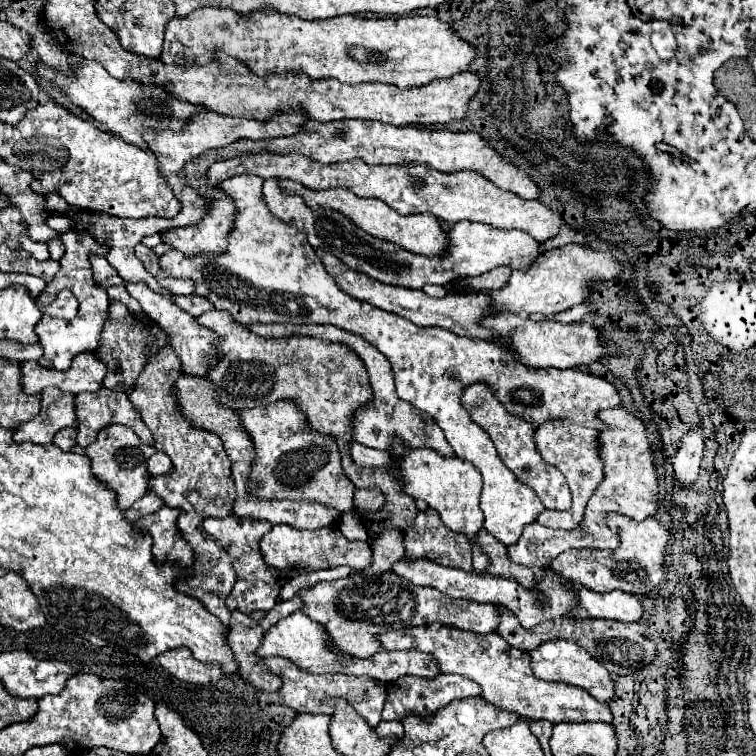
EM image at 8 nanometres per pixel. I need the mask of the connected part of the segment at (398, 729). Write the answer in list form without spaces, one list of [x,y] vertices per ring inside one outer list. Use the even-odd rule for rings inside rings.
[[[382,721],[382,723],[376,727],[376,733],[378,733],[380,737],[386,737],[386,735],[402,737],[402,735],[404,735],[404,729],[402,729],[402,725],[398,725],[398,721]]]

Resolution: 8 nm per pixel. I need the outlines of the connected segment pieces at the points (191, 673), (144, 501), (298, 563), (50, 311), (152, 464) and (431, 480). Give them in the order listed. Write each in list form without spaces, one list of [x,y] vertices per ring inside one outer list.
[[[172,649],[156,657],[156,661],[178,681],[194,683],[194,685],[208,685],[218,683],[222,673],[216,665],[202,665],[200,661],[194,661],[190,649]]]
[[[146,493],[146,497],[142,497],[142,499],[138,499],[128,511],[126,511],[126,517],[128,517],[128,521],[138,521],[140,517],[146,517],[146,515],[152,515],[152,513],[156,513],[160,507],[164,505],[164,501],[156,495],[156,493]]]
[[[274,525],[270,529],[270,533],[266,533],[260,541],[260,551],[264,561],[278,569],[278,571],[286,571],[286,573],[304,573],[304,571],[318,571],[318,569],[330,569],[330,567],[340,567],[340,565],[348,565],[354,569],[366,569],[370,567],[372,561],[372,549],[368,543],[364,541],[348,541],[340,529],[336,527],[334,533],[334,525],[316,529],[316,531],[300,531],[294,529],[290,525]]]
[[[60,291],[56,301],[50,305],[40,305],[40,309],[44,309],[46,315],[50,317],[62,317],[62,319],[74,319],[78,313],[78,301],[70,291]]]
[[[158,453],[148,459],[148,469],[152,475],[166,475],[166,473],[172,473],[172,461],[168,455]]]
[[[422,447],[414,449],[410,455],[402,459],[402,463],[398,463],[396,475],[404,485],[404,493],[408,493],[414,499],[426,501],[428,507],[438,511],[442,523],[446,523],[448,529],[462,533],[470,539],[472,567],[474,571],[486,571],[490,559],[486,557],[486,553],[482,553],[482,549],[478,549],[478,545],[474,545],[474,539],[484,529],[484,513],[480,511],[478,505],[482,491],[482,475],[478,473],[478,469],[470,465],[470,461],[464,461],[460,457],[444,457],[430,447]]]

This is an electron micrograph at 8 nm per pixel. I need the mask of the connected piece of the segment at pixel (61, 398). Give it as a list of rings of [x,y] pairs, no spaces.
[[[48,387],[42,391],[42,411],[28,423],[22,423],[14,441],[32,441],[40,445],[52,443],[52,437],[64,427],[78,427],[76,411],[74,411],[74,395],[60,391],[56,387]]]

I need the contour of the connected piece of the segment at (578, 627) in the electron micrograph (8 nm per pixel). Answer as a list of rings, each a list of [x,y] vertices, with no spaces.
[[[502,609],[502,625],[498,627],[498,635],[502,635],[512,647],[522,649],[522,651],[534,651],[542,643],[550,639],[564,639],[580,645],[586,649],[592,657],[598,657],[602,665],[614,675],[626,675],[626,673],[638,673],[638,669],[644,669],[652,659],[656,657],[656,647],[654,643],[640,633],[640,625],[626,625],[618,621],[606,621],[606,619],[558,619],[558,621],[544,621],[538,625],[538,629],[526,633],[522,625],[518,625],[514,613],[508,609]]]

